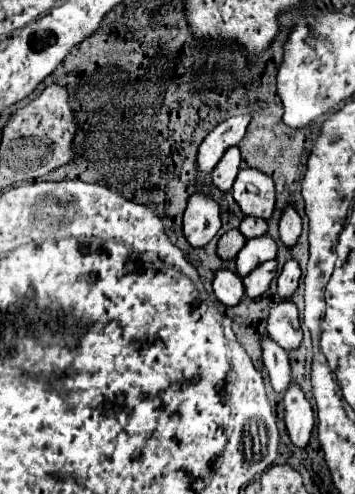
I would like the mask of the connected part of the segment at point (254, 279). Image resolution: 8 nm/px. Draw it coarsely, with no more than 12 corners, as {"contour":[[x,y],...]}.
{"contour":[[276,260],[242,278],[246,294],[260,298],[276,276]]}

